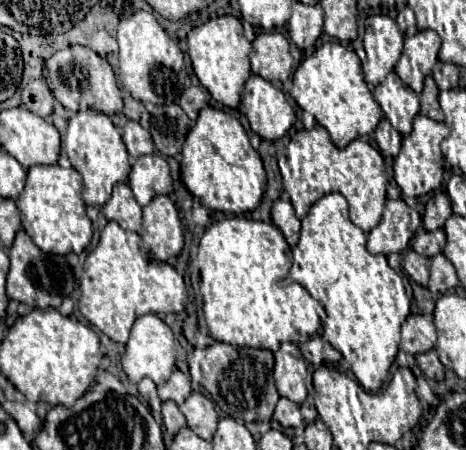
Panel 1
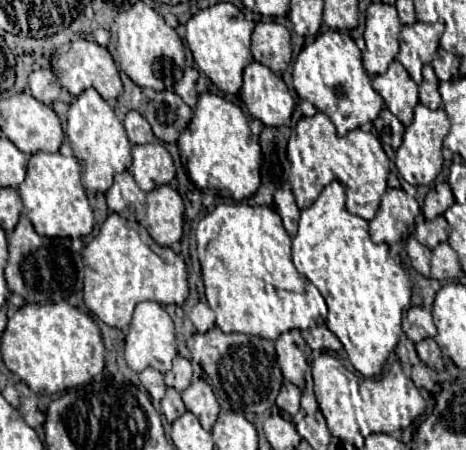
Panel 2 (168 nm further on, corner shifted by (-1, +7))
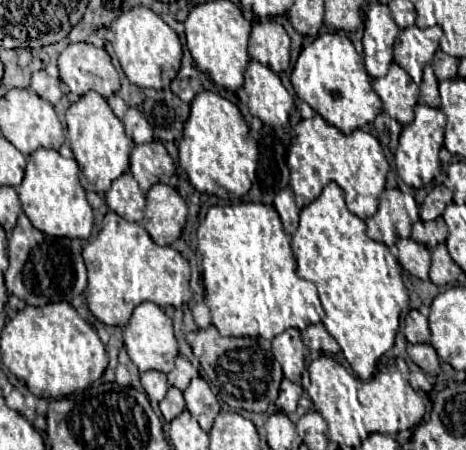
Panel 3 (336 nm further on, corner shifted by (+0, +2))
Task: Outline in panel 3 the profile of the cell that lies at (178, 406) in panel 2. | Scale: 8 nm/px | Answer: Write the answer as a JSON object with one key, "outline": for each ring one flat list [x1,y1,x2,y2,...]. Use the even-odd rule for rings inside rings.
{"outline":[[169,388,167,396,161,400,161,414,165,422,171,422,177,414,181,414,181,410,185,410,183,392,179,388]]}

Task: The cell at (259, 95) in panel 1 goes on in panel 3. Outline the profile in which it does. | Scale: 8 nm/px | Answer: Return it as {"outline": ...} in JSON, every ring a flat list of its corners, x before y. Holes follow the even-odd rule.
{"outline":[[251,60,245,70,245,84,236,91,240,102,246,102,249,112,269,126,283,126,289,120,294,99,279,76,257,60]]}

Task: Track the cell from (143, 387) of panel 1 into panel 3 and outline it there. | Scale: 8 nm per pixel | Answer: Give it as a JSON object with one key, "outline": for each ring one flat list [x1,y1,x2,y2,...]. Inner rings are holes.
{"outline":[[149,370,149,372,143,372,141,374,141,384,147,392,149,398,153,400,163,400,165,394,167,394,167,376,163,372,157,372,157,370]]}

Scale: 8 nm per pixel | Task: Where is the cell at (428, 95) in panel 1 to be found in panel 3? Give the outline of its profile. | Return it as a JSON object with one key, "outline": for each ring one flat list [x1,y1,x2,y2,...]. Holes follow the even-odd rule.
{"outline":[[431,64,423,66,423,82,421,82,421,100,431,106,431,108,439,108,441,100,439,100,439,90,437,90,437,80,433,74]]}

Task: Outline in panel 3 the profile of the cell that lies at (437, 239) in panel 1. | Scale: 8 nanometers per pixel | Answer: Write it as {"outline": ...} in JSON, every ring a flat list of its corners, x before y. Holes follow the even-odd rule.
{"outline":[[437,218,437,220,430,222,418,221,413,225,411,236,416,242,425,244,425,246,429,246,429,250,433,250,437,244,447,240,445,220],[417,224,419,225,417,226]]}

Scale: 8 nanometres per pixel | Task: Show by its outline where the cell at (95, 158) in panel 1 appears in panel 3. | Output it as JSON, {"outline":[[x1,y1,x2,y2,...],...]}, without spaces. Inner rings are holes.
{"outline":[[87,92,79,98,79,104,71,104,65,112,69,144,75,160,81,168,87,188,95,192,107,192,111,182,121,174,129,172,129,158,133,150,133,140,125,134,121,120,113,114,107,100,97,92]]}

